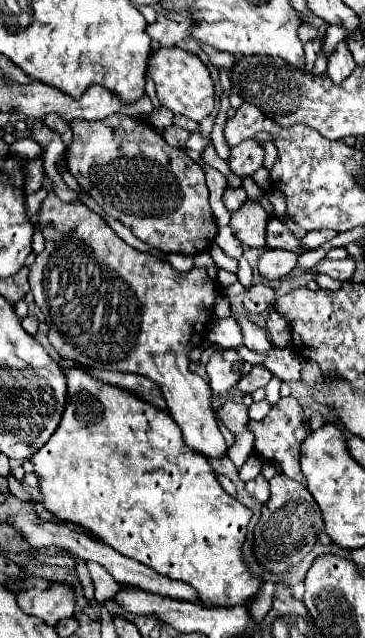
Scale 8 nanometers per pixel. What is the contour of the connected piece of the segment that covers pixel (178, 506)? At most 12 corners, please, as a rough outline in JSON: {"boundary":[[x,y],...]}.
{"boundary":[[65,369],[41,505],[247,605],[253,511],[167,411]]}

